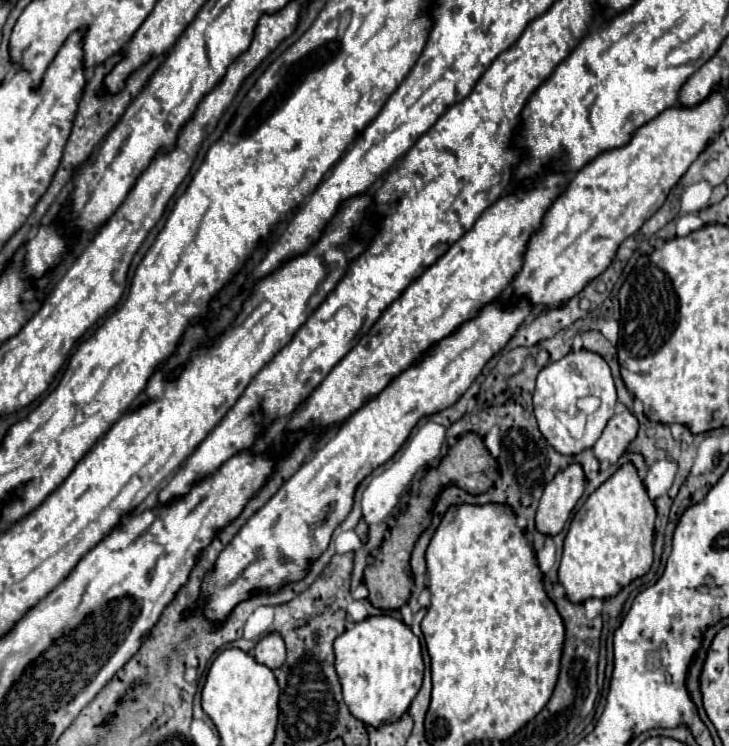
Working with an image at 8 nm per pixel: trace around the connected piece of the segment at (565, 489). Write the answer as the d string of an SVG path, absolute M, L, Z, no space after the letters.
M576 462L566 466L544 488L536 512L536 528L542 534L558 534L570 518L570 512L574 510L576 502L584 494L584 488L586 478L582 466Z

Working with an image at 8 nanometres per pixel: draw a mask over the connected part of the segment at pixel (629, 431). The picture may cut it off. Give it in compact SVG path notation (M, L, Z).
M620 408L606 424L602 436L594 444L594 454L598 460L608 460L610 464L616 464L618 458L628 448L630 440L636 438L638 432L638 420L628 408Z

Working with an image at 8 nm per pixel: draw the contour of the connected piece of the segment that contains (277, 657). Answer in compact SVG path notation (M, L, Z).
M268 632L266 636L262 636L262 638L256 642L256 646L254 646L254 650L252 650L252 656L254 656L260 664L264 664L264 666L268 666L268 668L278 668L278 666L282 666L284 658L286 658L286 648L284 648L282 636L280 636L278 632Z

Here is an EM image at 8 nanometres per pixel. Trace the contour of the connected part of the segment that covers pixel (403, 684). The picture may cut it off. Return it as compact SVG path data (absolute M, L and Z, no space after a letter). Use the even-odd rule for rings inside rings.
M370 616L356 622L334 642L336 672L342 684L344 702L352 716L364 724L378 726L398 720L408 708L424 676L424 658L420 638L394 616Z

